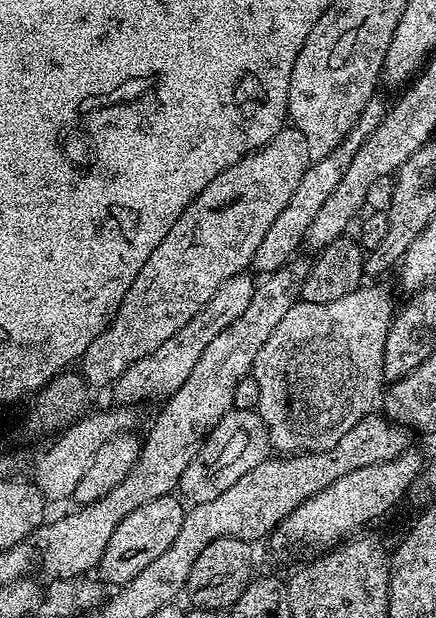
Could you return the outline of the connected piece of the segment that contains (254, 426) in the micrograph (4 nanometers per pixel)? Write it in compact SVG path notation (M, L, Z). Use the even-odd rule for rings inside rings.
M232 410L226 412L215 424L215 429L203 439L199 453L185 466L185 474L179 479L178 495L192 505L209 502L217 494L225 494L237 478L249 474L269 456L267 429L263 427L255 410Z

